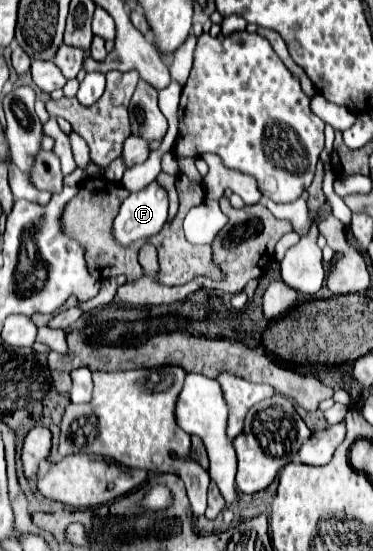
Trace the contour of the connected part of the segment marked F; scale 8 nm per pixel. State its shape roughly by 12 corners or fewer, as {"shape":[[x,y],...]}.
{"shape":[[154,181],[124,199],[112,227],[130,247],[154,237],[168,193]]}

